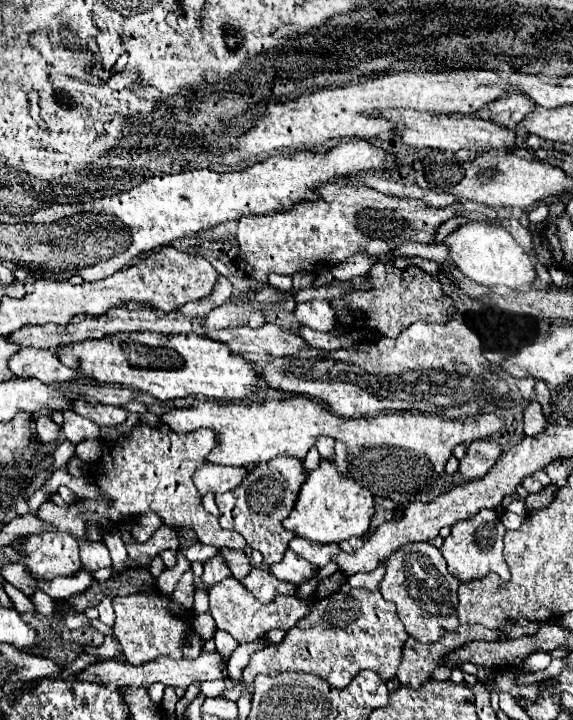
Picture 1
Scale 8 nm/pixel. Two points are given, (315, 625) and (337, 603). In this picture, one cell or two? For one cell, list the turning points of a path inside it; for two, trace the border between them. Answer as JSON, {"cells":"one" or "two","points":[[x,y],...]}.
{"cells":"one","points":[[327,615]]}

